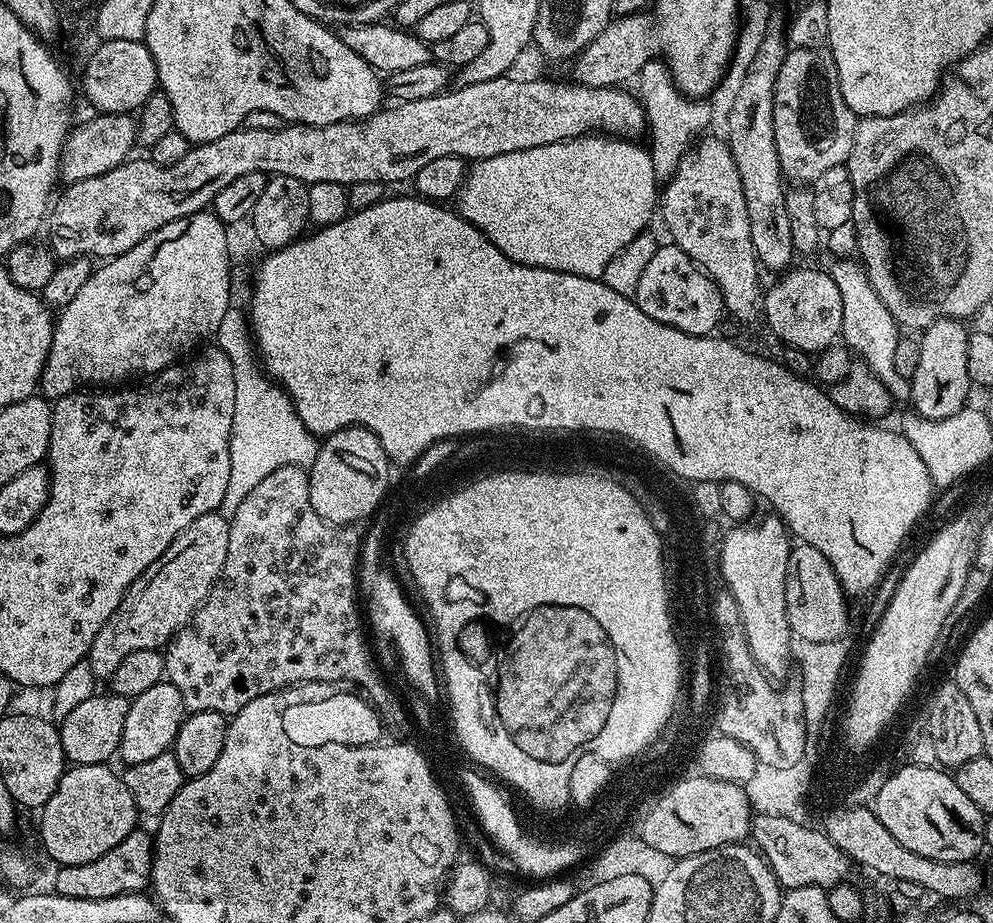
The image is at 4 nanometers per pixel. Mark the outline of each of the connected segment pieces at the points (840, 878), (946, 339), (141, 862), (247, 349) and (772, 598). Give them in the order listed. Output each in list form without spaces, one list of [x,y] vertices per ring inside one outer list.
[[[759,813],[753,815],[750,829],[751,839],[759,853],[767,861],[768,867],[776,875],[781,889],[818,886],[829,889],[836,884],[843,884],[849,879],[850,859],[819,827],[808,828],[807,823],[800,823],[790,817]]]
[[[939,320],[923,329],[919,337],[918,370],[911,376],[911,407],[926,419],[938,420],[958,414],[969,403],[968,388],[973,387],[966,370],[966,342],[969,329],[959,320]]]
[[[143,830],[132,832],[114,850],[102,854],[102,858],[94,858],[94,862],[85,864],[66,864],[59,869],[56,876],[55,891],[61,896],[70,898],[114,898],[114,894],[127,892],[143,892],[149,887],[152,878],[152,858],[154,840]]]
[[[230,306],[214,334],[216,346],[234,366],[234,422],[231,424],[230,475],[225,497],[219,503],[220,516],[232,519],[239,505],[263,478],[286,465],[310,470],[317,460],[319,441],[297,416],[287,393],[275,386],[257,360],[247,315]]]
[[[768,514],[757,524],[740,522],[722,536],[719,575],[724,576],[723,587],[736,600],[748,640],[750,654],[770,678],[777,678],[788,668],[792,657],[793,634],[786,618],[786,574],[788,555],[793,545],[788,544],[790,533],[783,520]]]

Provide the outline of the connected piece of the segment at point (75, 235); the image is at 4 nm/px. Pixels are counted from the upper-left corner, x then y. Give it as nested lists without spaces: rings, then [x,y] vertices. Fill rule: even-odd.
[[[511,75],[499,76],[490,82],[474,82],[474,86],[453,87],[451,90],[439,92],[434,98],[406,100],[397,103],[395,105],[397,108],[384,106],[381,107],[380,111],[375,112],[373,116],[368,116],[365,120],[343,120],[342,122],[334,122],[330,126],[310,126],[309,124],[276,126],[280,128],[248,128],[249,126],[241,126],[235,128],[230,134],[222,134],[222,138],[214,138],[214,142],[206,142],[205,144],[189,147],[185,157],[173,165],[158,165],[151,158],[145,158],[145,160],[129,158],[117,166],[117,168],[106,170],[106,174],[98,174],[98,178],[86,178],[82,182],[68,184],[65,187],[65,192],[62,193],[63,191],[61,191],[55,197],[54,203],[51,205],[46,217],[46,232],[48,228],[47,243],[50,245],[57,261],[60,262],[73,260],[79,256],[87,256],[89,258],[97,258],[96,256],[104,256],[100,258],[121,256],[122,254],[126,254],[126,250],[138,246],[138,242],[142,242],[150,234],[154,234],[154,230],[162,230],[162,226],[166,226],[166,222],[174,222],[178,218],[186,218],[195,212],[205,211],[211,205],[212,199],[218,194],[218,190],[222,190],[222,186],[230,186],[230,182],[234,182],[234,178],[242,178],[242,174],[263,172],[269,178],[273,176],[298,178],[302,183],[307,185],[317,184],[318,182],[338,182],[345,186],[353,186],[352,184],[396,184],[399,180],[411,181],[418,174],[418,170],[422,170],[422,166],[426,166],[426,162],[434,162],[434,158],[460,156],[466,162],[475,162],[477,160],[485,160],[486,158],[494,158],[498,154],[510,154],[514,150],[530,150],[534,146],[546,146],[554,142],[573,140],[579,136],[587,136],[589,134],[607,134],[617,138],[640,138],[640,135],[645,135],[646,121],[644,107],[633,93],[631,96],[630,93],[623,92],[625,90],[623,87],[587,88],[585,84],[575,82],[555,84],[552,80],[512,79]]]

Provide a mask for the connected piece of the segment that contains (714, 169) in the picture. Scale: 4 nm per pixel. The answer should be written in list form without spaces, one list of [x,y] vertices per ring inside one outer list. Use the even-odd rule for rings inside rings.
[[[727,139],[700,142],[685,153],[677,172],[663,185],[658,208],[662,216],[664,212],[664,224],[672,235],[669,236],[671,243],[681,248],[718,286],[727,315],[736,320],[759,321],[762,316],[762,265],[756,259],[754,242],[750,242],[750,214],[746,214],[742,178],[738,178],[738,166],[734,166],[734,154],[728,148]]]

